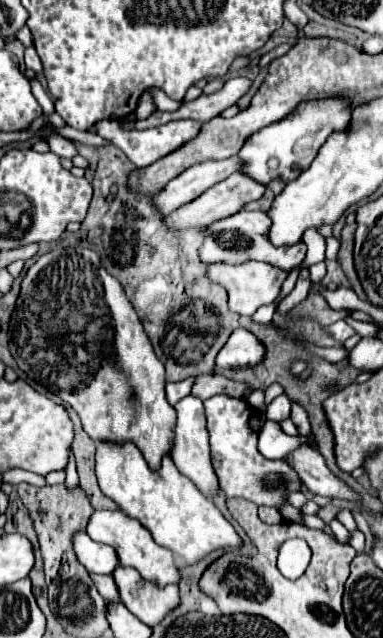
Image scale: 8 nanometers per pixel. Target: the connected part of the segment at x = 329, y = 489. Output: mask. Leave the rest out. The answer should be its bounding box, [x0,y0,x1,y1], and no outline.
[285,444,357,502]

